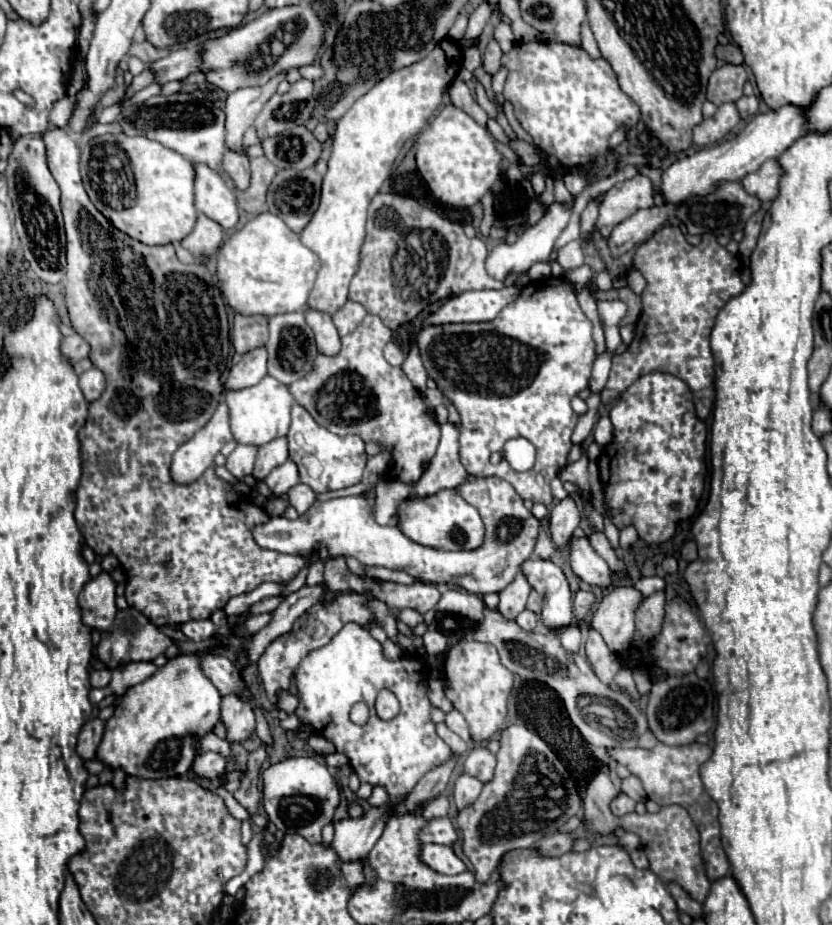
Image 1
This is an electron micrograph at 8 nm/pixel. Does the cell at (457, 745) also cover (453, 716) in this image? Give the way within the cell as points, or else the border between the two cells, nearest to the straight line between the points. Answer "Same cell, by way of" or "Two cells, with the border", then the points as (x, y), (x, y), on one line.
Two cells, with the border (445, 722), (445, 724), (452, 731), (455, 731), (466, 743), (469, 743), (471, 746)

